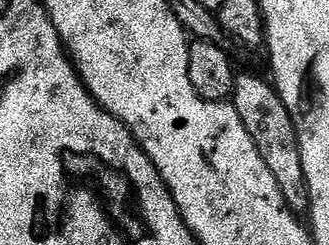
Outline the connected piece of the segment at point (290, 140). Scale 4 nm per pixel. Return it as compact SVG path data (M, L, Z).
M239 73L234 80L232 104L236 112L240 112L240 120L244 120L244 128L248 128L248 136L252 136L252 144L260 148L260 156L264 156L264 164L268 164L268 172L276 176L276 184L280 184L280 192L284 200L295 214L302 216L309 211L310 193L306 187L304 168L298 155L298 133L288 116L288 108L284 108L280 100L278 91L265 77L263 78L258 74Z

